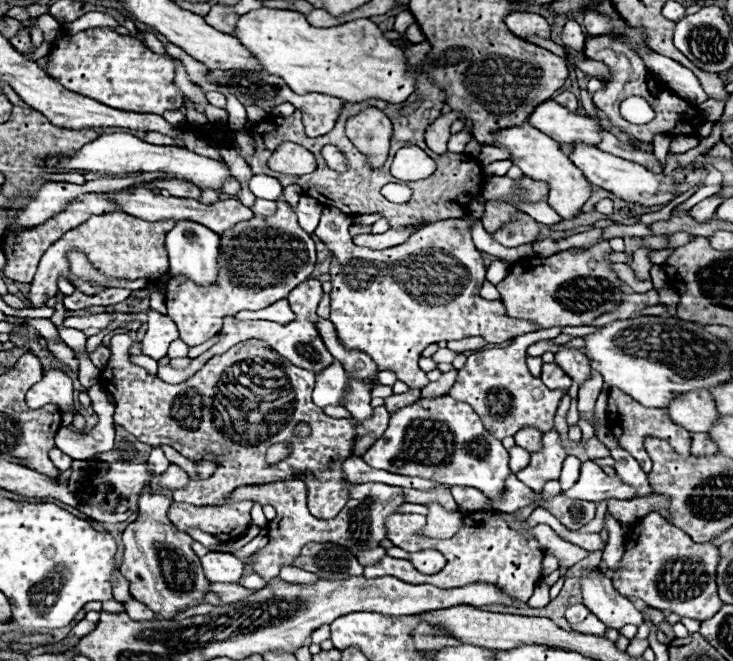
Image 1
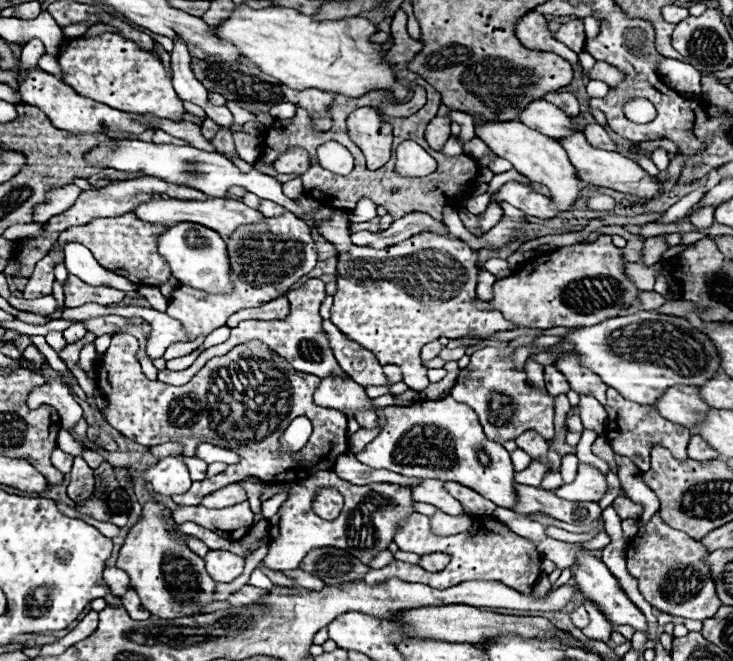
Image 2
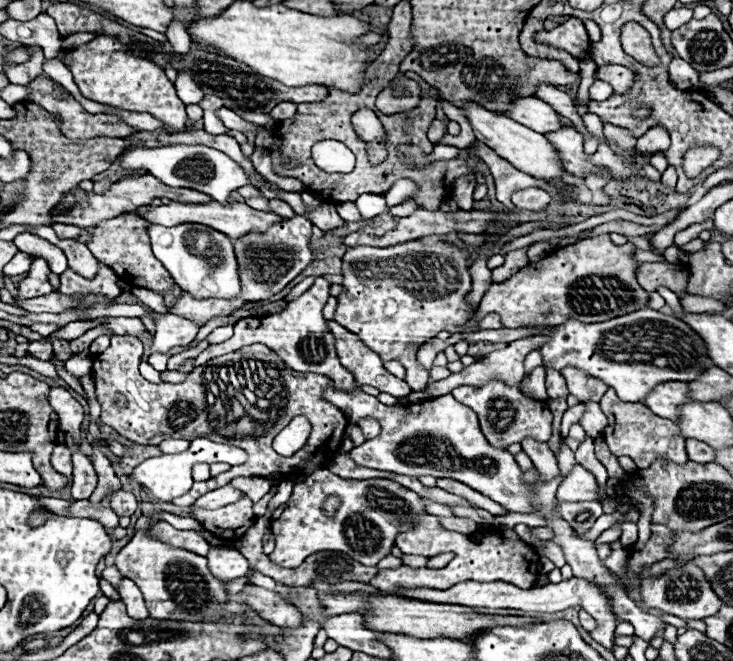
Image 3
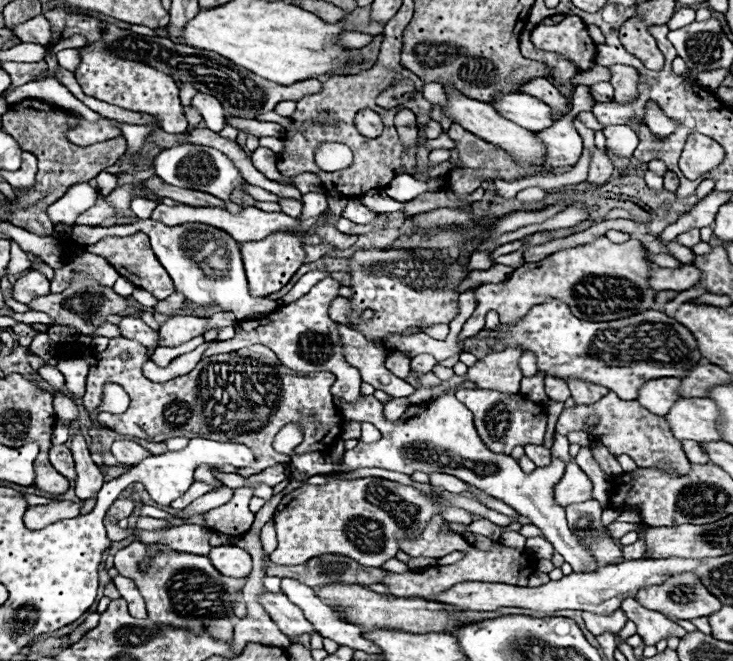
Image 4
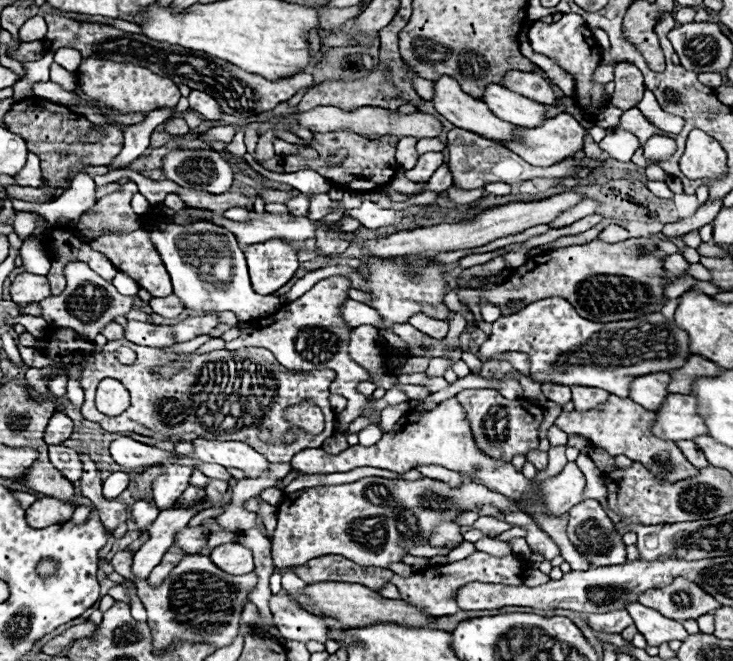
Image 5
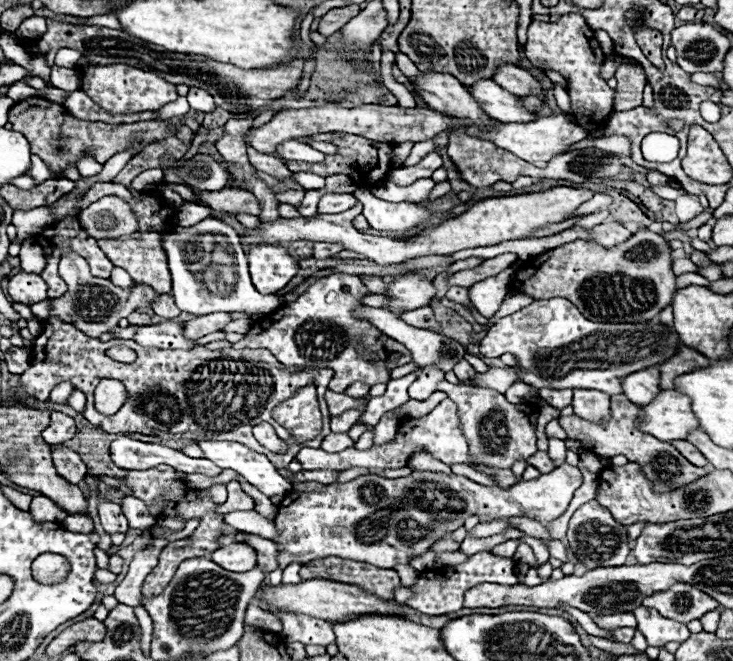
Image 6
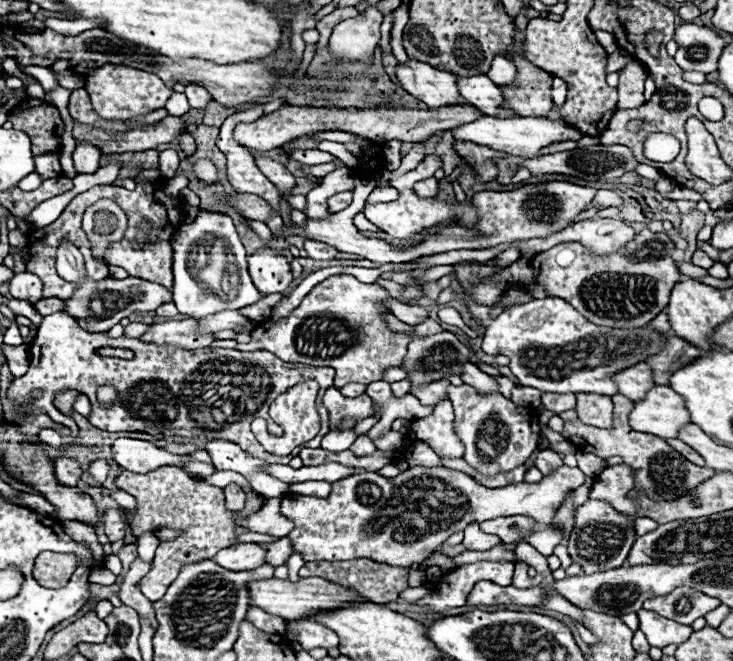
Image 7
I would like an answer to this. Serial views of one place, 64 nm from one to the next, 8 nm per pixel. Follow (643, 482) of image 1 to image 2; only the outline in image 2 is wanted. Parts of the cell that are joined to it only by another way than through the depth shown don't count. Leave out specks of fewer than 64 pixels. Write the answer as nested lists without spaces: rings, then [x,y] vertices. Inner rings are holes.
[[[616,454],[616,464],[618,464],[618,478],[622,482],[624,494],[634,502],[642,504],[642,514],[638,522],[640,526],[644,526],[658,512],[660,506],[658,498],[654,496],[654,492],[646,488],[646,484],[642,484],[642,472],[628,458]]]

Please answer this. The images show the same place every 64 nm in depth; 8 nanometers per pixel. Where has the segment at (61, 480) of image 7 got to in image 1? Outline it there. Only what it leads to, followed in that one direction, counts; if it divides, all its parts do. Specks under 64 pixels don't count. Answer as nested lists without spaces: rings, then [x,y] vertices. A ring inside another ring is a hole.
[[[52,448],[52,450],[50,450],[50,460],[54,462],[54,466],[56,466],[60,472],[66,472],[66,470],[70,468],[70,464],[72,464],[72,458],[70,458],[68,454],[60,452],[58,448]]]

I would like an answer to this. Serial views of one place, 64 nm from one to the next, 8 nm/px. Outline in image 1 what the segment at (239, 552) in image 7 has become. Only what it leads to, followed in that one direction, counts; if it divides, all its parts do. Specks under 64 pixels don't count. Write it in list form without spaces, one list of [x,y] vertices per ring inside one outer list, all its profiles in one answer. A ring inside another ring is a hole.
[[[208,552],[200,558],[206,578],[212,582],[232,584],[238,582],[244,572],[244,562],[228,552]]]

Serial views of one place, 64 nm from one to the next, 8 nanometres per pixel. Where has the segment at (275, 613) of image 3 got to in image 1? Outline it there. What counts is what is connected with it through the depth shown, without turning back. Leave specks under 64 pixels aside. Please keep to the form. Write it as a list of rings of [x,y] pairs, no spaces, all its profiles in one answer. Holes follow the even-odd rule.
[[[212,584],[212,586],[210,586],[210,592],[218,592],[224,604],[234,604],[234,602],[246,600],[248,596],[254,594],[254,590],[242,588],[242,586],[238,586],[238,584]]]

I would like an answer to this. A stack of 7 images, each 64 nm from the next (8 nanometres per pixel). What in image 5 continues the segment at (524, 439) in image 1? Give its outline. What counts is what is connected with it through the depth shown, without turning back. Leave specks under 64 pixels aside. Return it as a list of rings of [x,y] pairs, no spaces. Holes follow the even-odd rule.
[[[534,450],[534,452],[530,452],[530,456],[526,456],[526,460],[532,462],[538,470],[544,470],[544,468],[548,466],[548,454],[542,452],[542,450]]]

